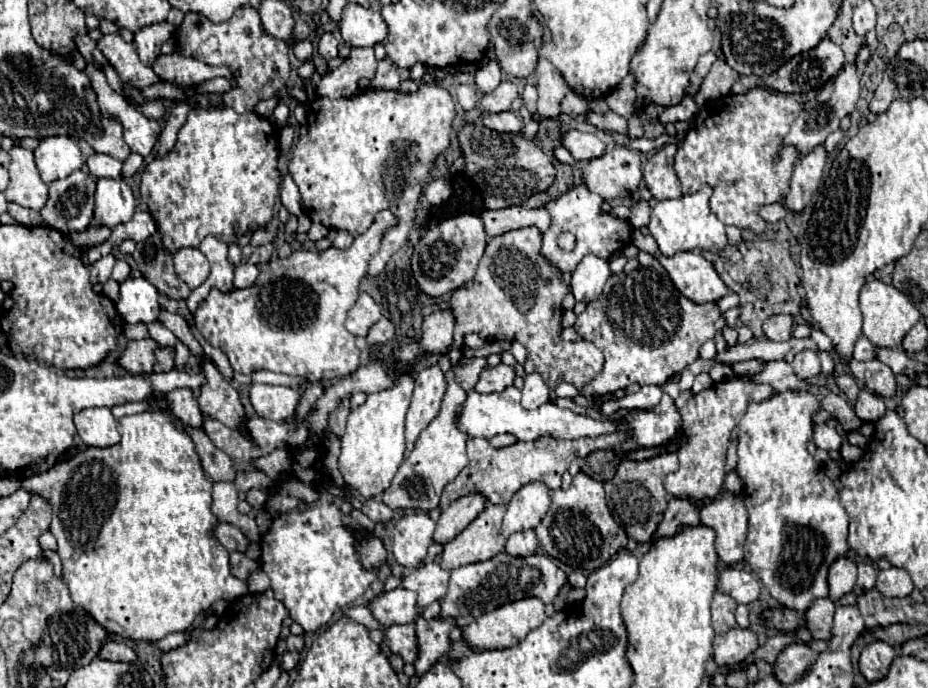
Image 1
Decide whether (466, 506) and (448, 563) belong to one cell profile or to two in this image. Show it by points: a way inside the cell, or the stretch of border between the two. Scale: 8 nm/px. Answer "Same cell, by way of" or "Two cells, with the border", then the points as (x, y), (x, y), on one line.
Two cells, with the border (444, 545), (446, 542), (456, 538), (470, 522), (473, 522), (478, 517), (478, 514), (484, 508), (487, 508), (489, 503)

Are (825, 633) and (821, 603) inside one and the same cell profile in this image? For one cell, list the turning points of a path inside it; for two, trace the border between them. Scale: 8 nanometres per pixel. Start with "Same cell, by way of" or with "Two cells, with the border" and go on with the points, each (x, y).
Same cell, by way of (818, 619)

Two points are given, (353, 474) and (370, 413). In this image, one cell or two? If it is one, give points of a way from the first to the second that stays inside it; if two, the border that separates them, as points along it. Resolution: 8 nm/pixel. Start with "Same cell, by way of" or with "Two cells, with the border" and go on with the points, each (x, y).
Same cell, by way of (370, 445)

